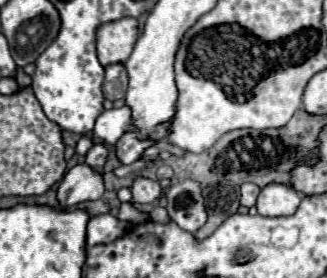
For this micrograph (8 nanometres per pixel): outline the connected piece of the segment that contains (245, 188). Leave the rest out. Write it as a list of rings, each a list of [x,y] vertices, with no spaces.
[[[243,183],[243,185],[241,185],[241,205],[253,207],[255,201],[257,201],[259,191],[261,191],[261,189],[259,189],[255,183]]]

